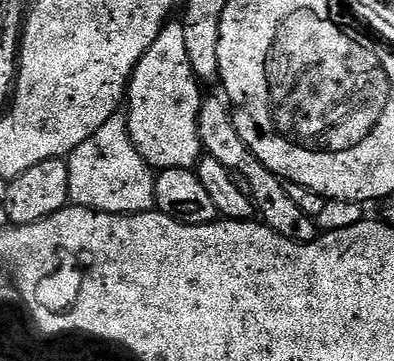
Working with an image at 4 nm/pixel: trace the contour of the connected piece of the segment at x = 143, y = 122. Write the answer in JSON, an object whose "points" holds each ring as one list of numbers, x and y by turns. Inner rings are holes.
{"points":[[167,22,148,53,140,57,128,88,130,137,140,157,152,168,164,171,197,168,204,154,198,136,198,114,204,98,201,89,188,61,181,22]]}

